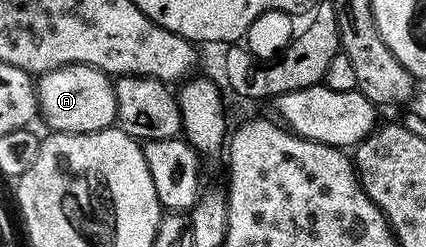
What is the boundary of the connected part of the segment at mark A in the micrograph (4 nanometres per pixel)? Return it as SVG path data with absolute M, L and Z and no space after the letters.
M63 65L49 73L39 74L35 82L36 104L39 116L49 126L49 130L58 133L93 133L111 129L116 125L116 104L114 103L113 78L100 69L89 65Z

